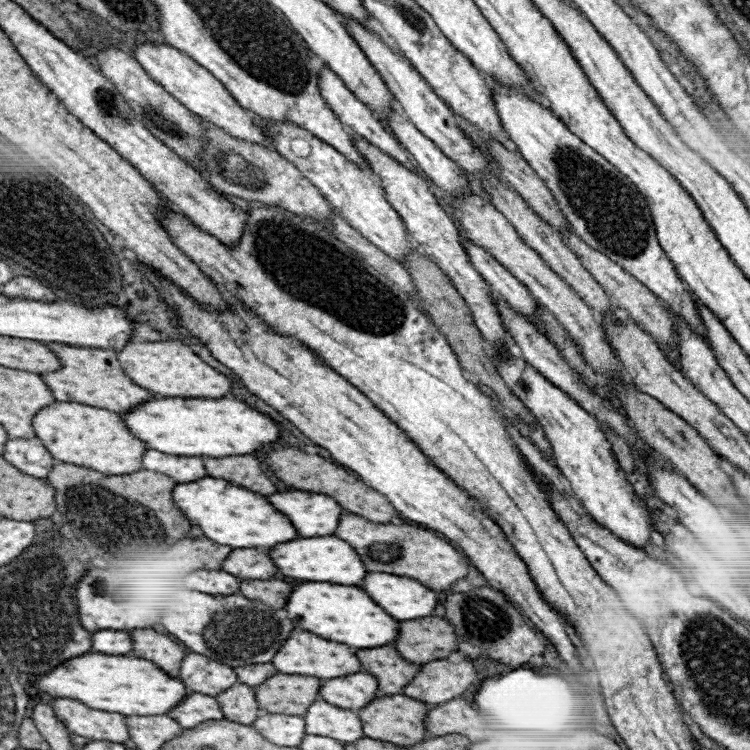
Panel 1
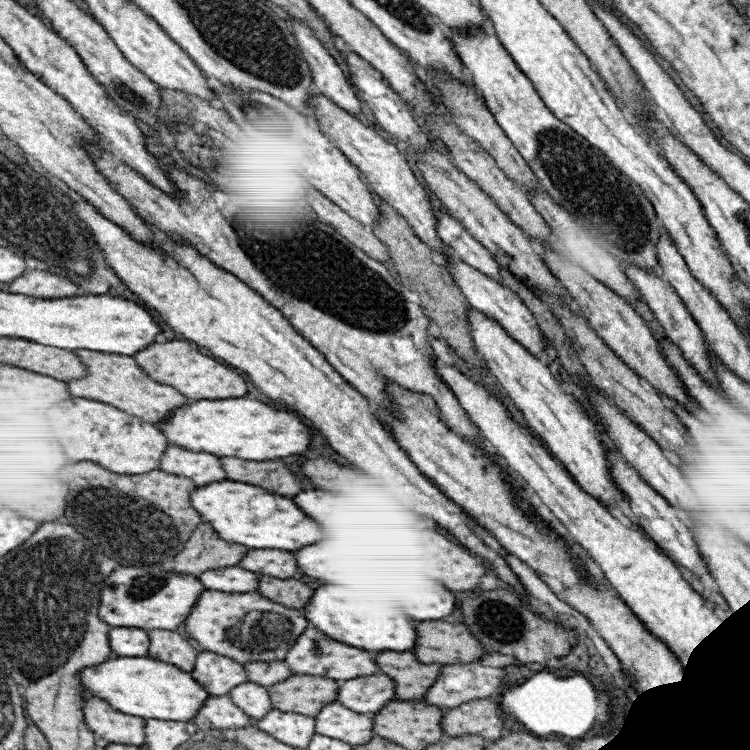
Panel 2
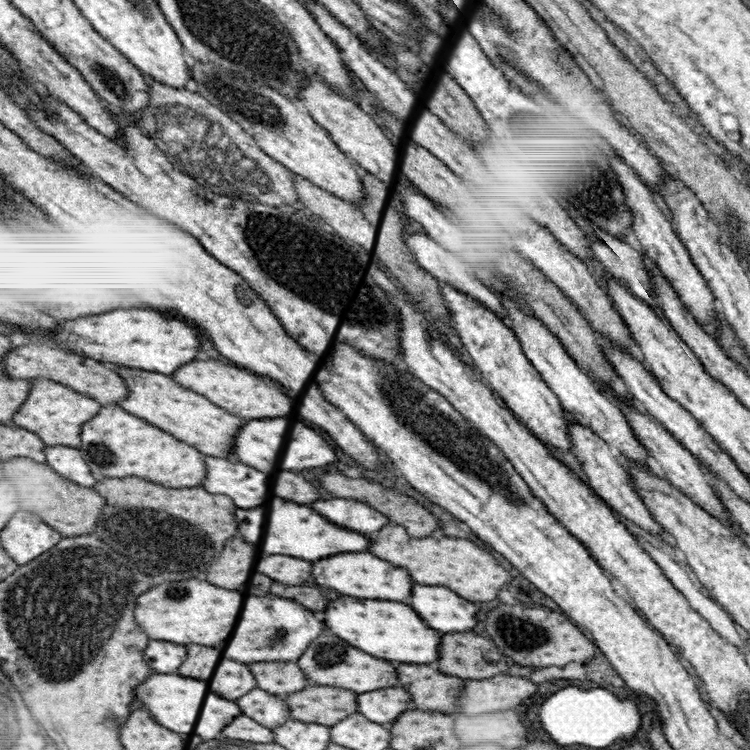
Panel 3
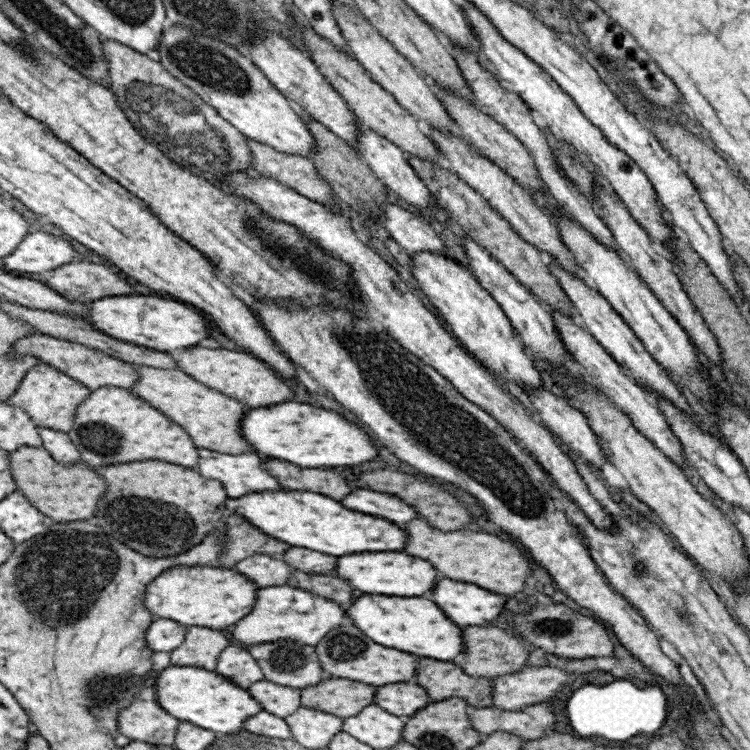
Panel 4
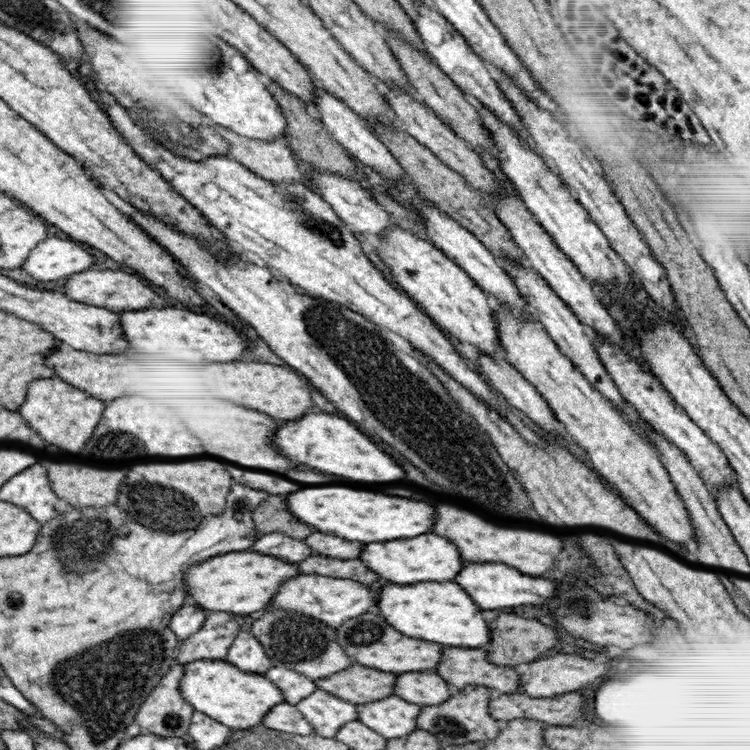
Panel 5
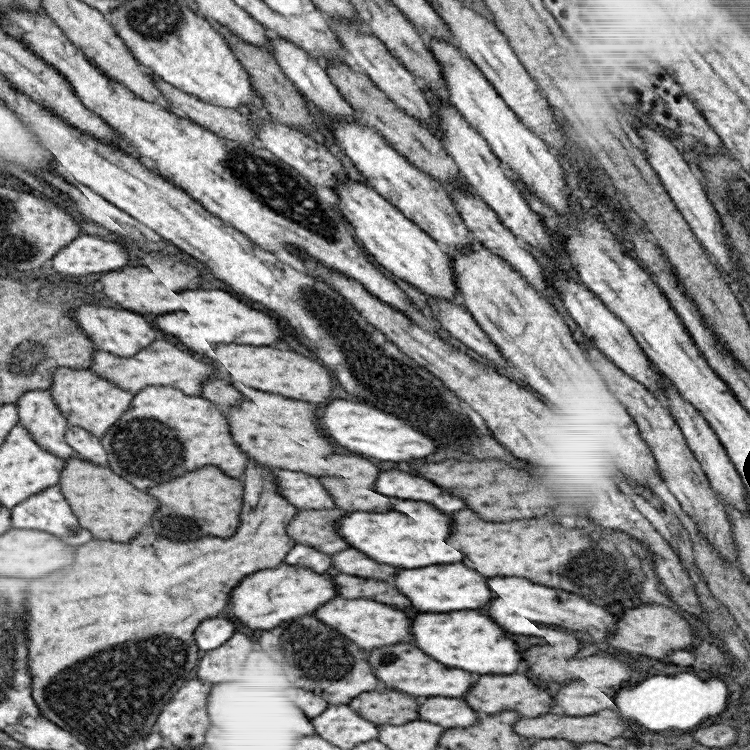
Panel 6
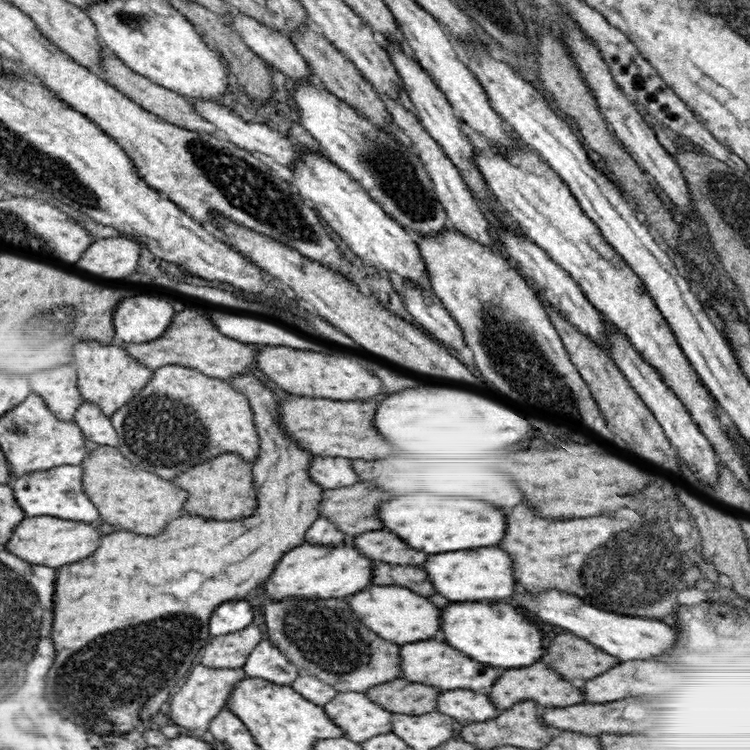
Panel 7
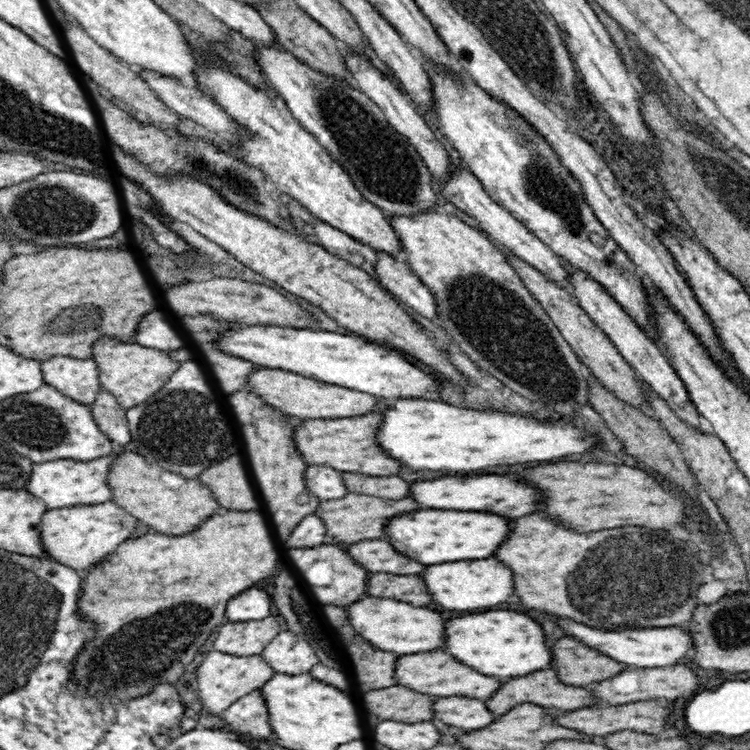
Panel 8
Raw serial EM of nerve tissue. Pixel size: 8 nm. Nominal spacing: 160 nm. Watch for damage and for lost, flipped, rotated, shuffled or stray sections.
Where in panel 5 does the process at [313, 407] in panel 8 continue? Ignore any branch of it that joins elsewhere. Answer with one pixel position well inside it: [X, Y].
[274, 390]

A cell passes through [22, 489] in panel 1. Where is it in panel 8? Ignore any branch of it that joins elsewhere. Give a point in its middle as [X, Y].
[158, 499]

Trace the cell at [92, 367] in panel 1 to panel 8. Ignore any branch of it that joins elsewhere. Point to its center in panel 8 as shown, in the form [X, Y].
[346, 445]

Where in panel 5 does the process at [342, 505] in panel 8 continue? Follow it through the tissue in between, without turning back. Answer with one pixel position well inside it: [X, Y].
[272, 516]

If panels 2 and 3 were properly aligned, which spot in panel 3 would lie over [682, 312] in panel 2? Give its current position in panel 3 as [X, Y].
[667, 298]

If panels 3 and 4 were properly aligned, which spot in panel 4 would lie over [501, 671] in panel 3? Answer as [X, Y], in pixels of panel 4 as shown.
[500, 662]

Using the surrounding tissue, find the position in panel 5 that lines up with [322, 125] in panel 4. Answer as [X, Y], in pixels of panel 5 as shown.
[321, 132]

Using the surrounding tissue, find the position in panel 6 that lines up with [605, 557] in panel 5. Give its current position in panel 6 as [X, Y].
[594, 565]

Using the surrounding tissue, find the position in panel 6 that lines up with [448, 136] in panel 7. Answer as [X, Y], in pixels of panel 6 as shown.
[448, 126]

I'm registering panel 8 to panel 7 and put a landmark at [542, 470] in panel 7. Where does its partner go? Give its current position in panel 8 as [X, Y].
[513, 489]

